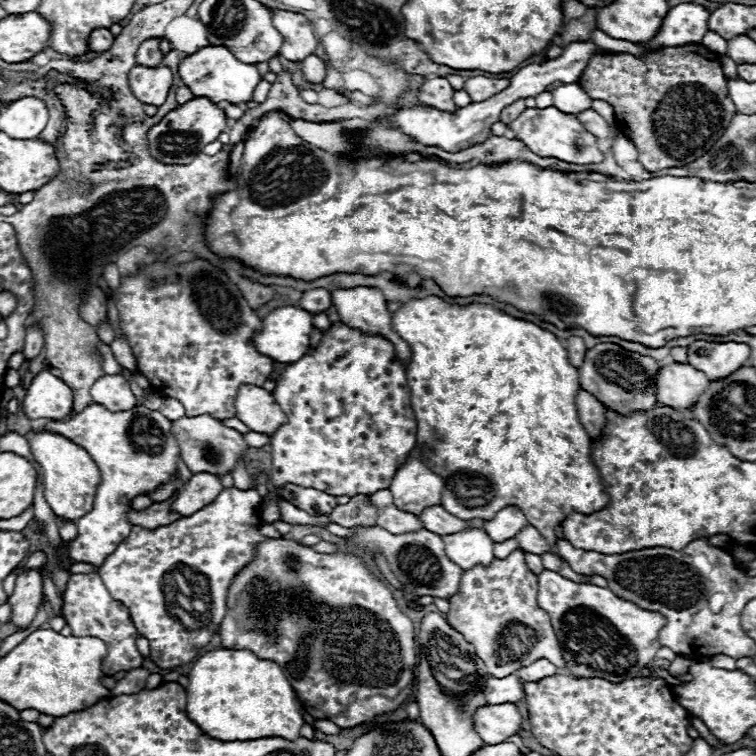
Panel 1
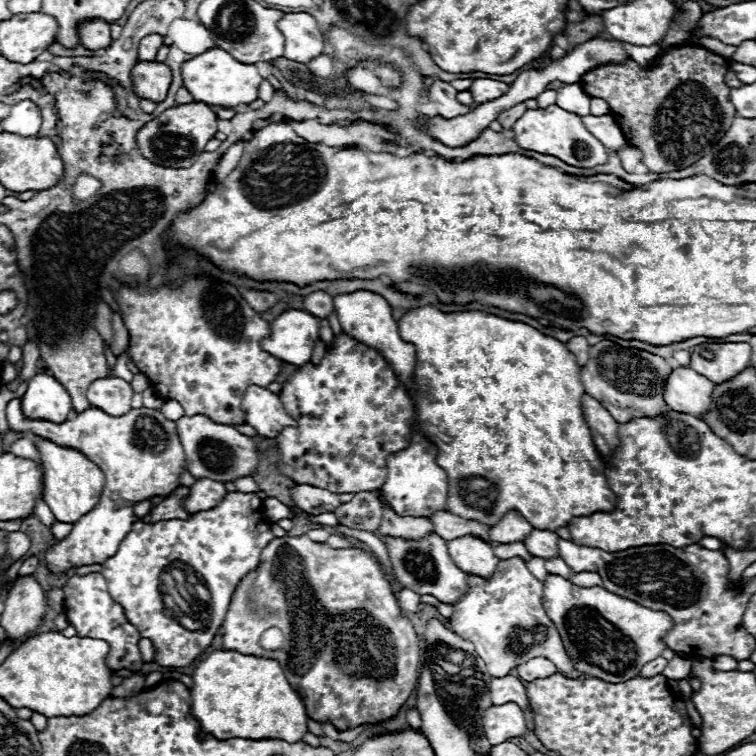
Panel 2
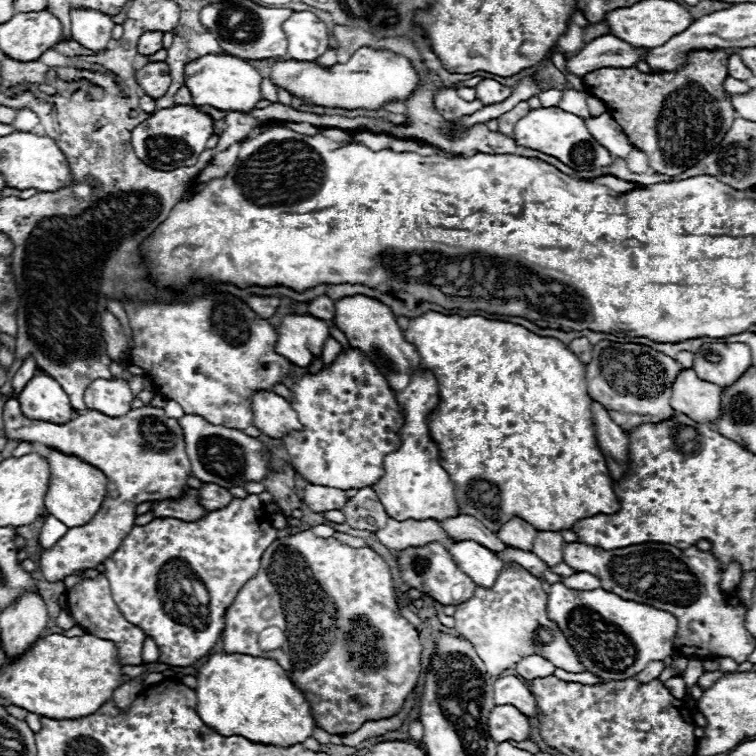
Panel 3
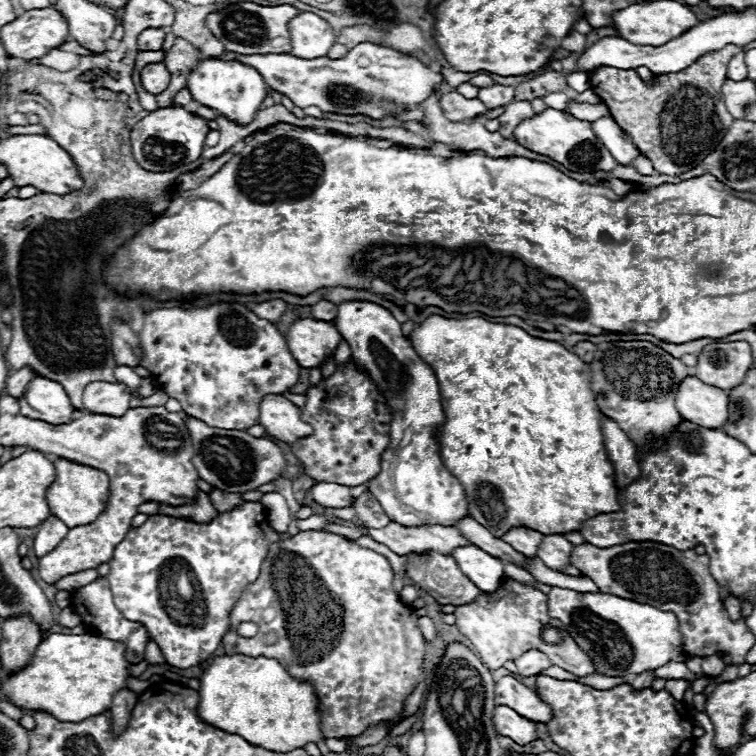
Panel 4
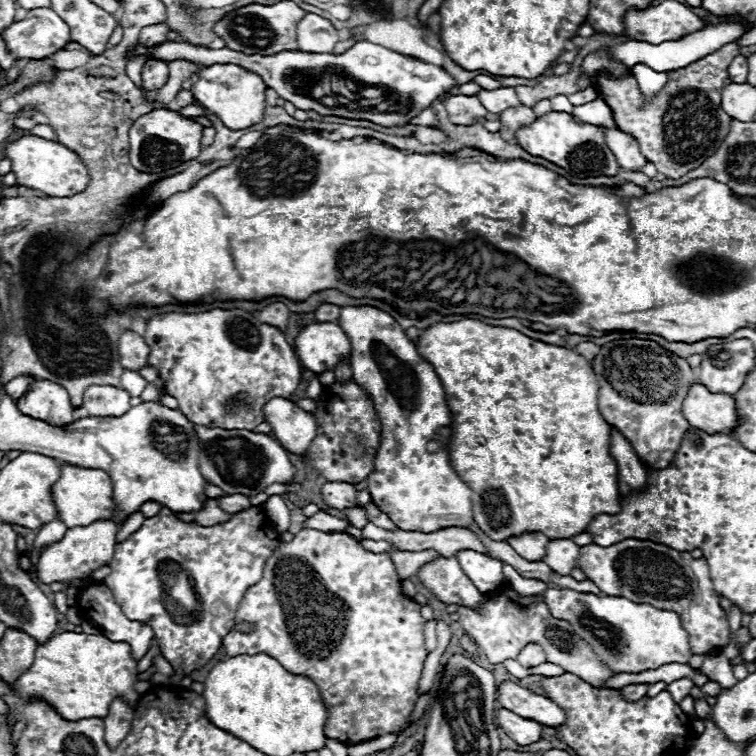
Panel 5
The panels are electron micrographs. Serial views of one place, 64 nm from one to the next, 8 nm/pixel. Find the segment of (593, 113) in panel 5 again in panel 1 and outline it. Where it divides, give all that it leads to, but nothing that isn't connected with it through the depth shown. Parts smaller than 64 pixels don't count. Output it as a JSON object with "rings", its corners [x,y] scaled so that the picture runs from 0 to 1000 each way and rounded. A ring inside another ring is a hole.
{"rings":[[[762,108],[759,111],[743,111],[743,114],[733,116],[730,124],[733,124],[733,140],[749,151],[772,148],[783,140],[783,132]]]}

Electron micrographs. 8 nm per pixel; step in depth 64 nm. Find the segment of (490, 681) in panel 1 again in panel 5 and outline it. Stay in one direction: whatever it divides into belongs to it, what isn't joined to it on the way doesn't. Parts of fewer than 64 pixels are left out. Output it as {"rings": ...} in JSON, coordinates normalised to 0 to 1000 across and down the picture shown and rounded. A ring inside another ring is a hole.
{"rings":[[[667,902],[659,910],[659,926],[667,937],[683,942],[685,947],[714,952],[714,958],[728,963],[738,963],[749,955],[749,942],[735,929],[696,910],[688,910],[680,902]]]}

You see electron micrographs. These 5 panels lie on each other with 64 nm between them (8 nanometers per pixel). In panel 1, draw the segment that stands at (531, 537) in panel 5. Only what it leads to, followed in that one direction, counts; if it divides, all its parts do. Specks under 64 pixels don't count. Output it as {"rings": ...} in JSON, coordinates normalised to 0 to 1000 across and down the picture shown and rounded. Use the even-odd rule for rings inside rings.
{"rings":[[[672,669],[672,672],[661,675],[656,680],[656,685],[648,688],[648,690],[643,690],[640,696],[643,696],[646,709],[653,717],[667,717],[667,714],[680,712],[693,696],[698,696],[698,688],[693,685],[693,680],[685,672]]]}

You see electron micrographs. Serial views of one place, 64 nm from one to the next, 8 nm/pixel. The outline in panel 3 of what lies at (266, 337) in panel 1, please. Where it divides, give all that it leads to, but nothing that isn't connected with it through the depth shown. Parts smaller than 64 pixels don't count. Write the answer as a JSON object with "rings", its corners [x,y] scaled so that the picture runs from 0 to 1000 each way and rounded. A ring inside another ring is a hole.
{"rings":[[[384,415],[368,434],[365,466],[378,471],[392,484],[410,484],[418,471],[426,468],[429,452],[437,444],[437,431],[415,418]]]}

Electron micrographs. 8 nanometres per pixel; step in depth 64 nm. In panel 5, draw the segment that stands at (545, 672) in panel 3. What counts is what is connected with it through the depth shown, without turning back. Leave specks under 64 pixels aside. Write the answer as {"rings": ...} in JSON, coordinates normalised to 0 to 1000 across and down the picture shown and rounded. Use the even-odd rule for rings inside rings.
{"rings":[[[696,852],[696,854],[688,860],[688,865],[685,865],[683,873],[685,873],[693,884],[704,884],[704,881],[712,881],[712,878],[722,876],[722,865],[720,865],[720,860],[717,860],[712,852]]]}

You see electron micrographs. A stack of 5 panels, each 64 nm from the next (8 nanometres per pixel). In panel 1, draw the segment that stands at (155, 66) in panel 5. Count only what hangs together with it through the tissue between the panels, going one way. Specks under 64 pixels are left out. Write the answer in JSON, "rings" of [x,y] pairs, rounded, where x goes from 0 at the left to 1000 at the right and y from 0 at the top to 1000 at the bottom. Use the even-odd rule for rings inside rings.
{"rings":[[[177,87],[169,98],[169,108],[175,116],[175,124],[190,135],[212,140],[220,135],[222,119],[228,114],[228,95],[222,87]]]}

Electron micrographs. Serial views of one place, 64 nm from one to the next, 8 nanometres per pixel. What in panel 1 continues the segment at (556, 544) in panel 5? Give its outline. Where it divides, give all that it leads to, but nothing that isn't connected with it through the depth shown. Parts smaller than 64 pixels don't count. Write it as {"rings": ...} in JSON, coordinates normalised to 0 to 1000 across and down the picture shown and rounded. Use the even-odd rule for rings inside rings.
{"rings":[[[701,693],[683,709],[683,714],[685,714],[685,720],[693,730],[704,730],[704,733],[712,733],[712,735],[717,735],[722,730],[730,730],[725,714]]]}

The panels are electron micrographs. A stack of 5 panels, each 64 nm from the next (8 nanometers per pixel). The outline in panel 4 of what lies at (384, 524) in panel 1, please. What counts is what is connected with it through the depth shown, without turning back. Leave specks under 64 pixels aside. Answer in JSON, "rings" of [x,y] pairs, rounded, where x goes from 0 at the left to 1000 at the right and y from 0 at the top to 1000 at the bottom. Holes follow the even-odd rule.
{"rings":[[[516,690],[511,698],[487,698],[487,706],[497,717],[511,720],[524,733],[563,730],[577,725],[577,730],[587,730],[590,735],[595,735],[603,725],[608,725],[608,720],[622,720],[622,714],[614,712],[608,701],[598,696],[537,698],[524,690]]]}

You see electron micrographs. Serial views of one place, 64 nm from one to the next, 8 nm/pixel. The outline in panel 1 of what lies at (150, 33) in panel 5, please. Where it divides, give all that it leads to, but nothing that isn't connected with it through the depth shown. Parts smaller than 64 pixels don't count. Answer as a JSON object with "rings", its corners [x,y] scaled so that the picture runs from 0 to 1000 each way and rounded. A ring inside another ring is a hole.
{"rings":[[[212,50],[190,53],[180,69],[180,82],[188,87],[209,87],[214,82],[214,69],[212,69]]]}

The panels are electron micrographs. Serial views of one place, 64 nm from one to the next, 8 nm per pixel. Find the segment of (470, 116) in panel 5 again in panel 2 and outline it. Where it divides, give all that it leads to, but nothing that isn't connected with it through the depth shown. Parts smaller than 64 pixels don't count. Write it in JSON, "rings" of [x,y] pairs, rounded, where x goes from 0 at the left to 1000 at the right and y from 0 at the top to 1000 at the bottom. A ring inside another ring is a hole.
{"rings":[[[574,106],[574,111],[566,119],[569,135],[577,138],[582,153],[608,153],[608,148],[619,148],[619,143],[630,143],[630,138],[614,140],[603,132],[603,119],[585,106]]]}

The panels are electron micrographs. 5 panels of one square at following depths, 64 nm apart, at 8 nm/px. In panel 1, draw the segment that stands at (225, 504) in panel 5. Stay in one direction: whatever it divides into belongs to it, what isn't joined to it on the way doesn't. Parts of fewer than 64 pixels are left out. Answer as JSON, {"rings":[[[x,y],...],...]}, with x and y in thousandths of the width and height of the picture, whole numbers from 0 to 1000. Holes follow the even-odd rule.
{"rings":[[[257,627],[249,640],[238,643],[238,653],[233,664],[228,667],[228,675],[233,675],[238,683],[254,683],[265,672],[280,667],[280,661],[291,653],[291,635],[280,627]]]}

